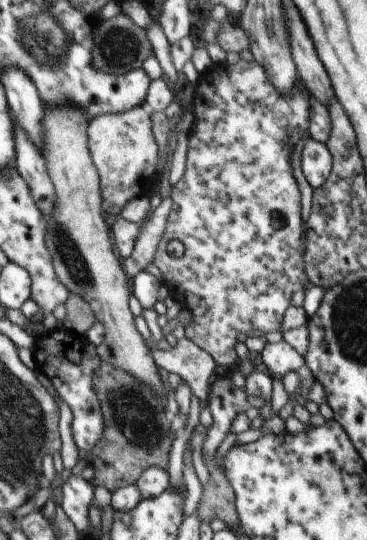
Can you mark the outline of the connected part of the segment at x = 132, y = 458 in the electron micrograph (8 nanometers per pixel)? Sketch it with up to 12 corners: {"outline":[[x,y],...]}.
{"outline":[[101,361],[105,419],[89,482],[114,493],[168,470],[167,400]]}

